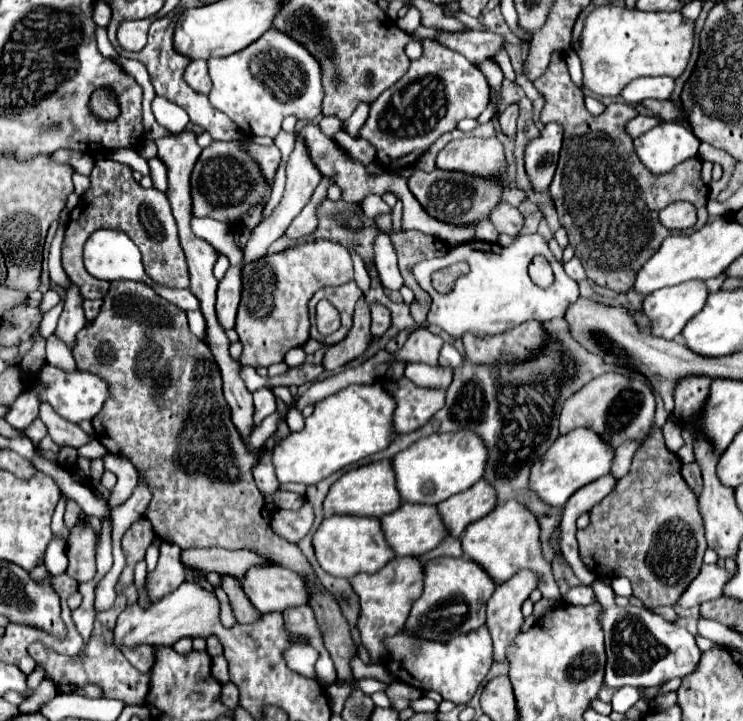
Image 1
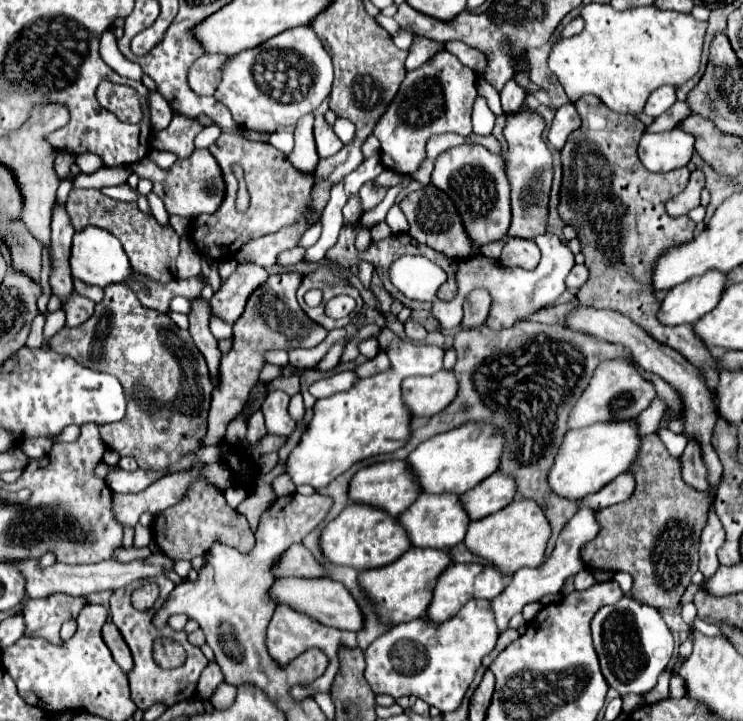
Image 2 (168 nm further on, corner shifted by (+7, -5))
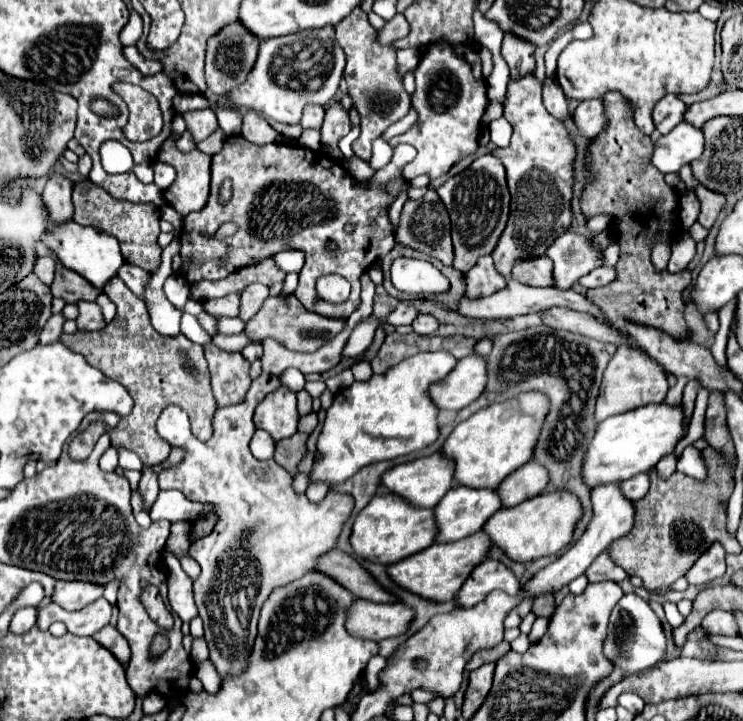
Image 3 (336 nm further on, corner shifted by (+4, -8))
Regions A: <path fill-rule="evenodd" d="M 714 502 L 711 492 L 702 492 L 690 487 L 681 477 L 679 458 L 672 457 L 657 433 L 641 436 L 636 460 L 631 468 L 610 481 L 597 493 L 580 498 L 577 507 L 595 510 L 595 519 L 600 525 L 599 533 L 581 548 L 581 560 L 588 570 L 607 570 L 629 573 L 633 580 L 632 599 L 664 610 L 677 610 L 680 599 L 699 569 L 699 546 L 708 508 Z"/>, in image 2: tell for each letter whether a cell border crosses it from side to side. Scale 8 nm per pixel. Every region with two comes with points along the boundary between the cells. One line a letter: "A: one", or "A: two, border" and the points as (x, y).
A: two, border (627, 472), (633, 476), (634, 481), (634, 488), (629, 497), (621, 502), (595, 510)

